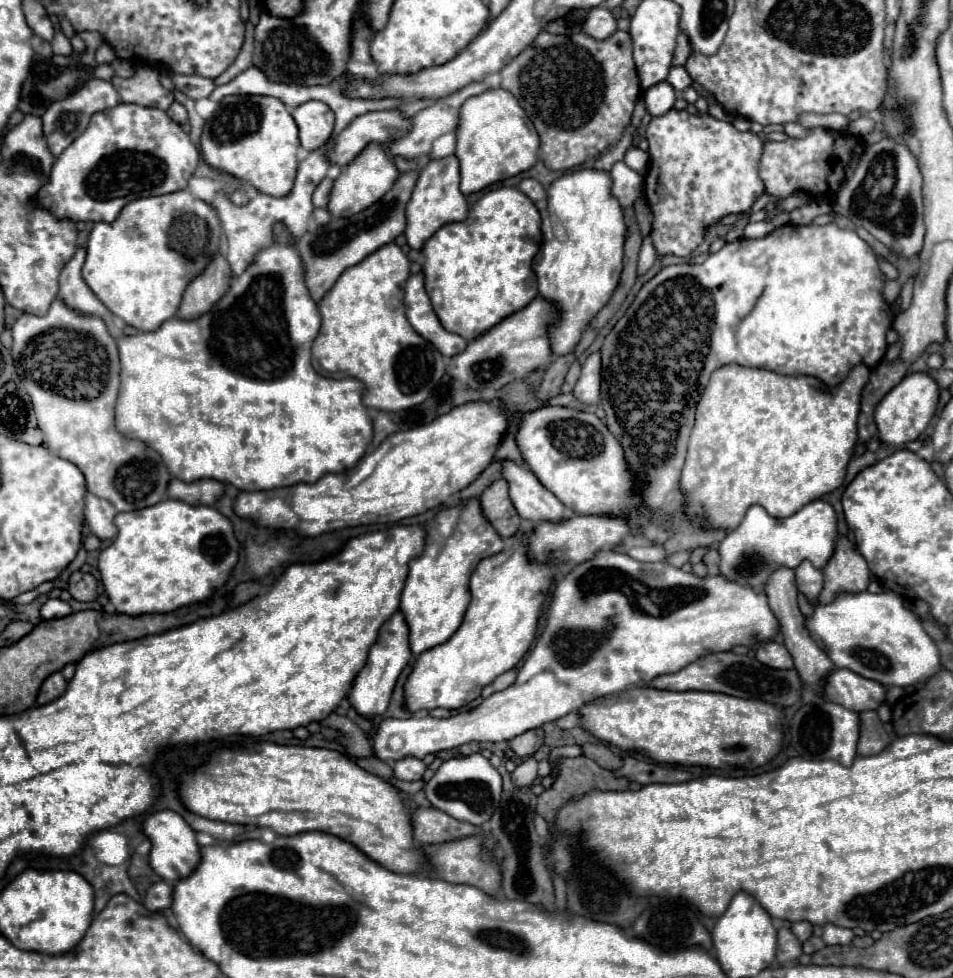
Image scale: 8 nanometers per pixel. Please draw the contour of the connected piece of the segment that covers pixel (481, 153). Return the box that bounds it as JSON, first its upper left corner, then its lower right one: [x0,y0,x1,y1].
[455,88,539,194]

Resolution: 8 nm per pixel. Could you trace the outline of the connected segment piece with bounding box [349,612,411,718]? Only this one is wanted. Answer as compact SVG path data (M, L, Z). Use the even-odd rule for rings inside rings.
M395 612L381 628L377 642L373 644L373 648L369 650L369 658L367 664L363 666L363 670L357 674L355 682L353 682L353 690L349 694L349 704L351 708L355 708L357 714L361 714L363 718L375 718L385 714L393 688L397 684L397 678L401 674L401 670L409 664L411 660L411 650L409 650L409 628L401 616L401 612Z

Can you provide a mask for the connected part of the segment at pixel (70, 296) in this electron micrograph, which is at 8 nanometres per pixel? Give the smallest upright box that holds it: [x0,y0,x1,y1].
[59,248,111,322]

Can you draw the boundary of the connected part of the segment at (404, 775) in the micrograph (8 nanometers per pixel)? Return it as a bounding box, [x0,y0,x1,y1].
[393,756,425,780]

